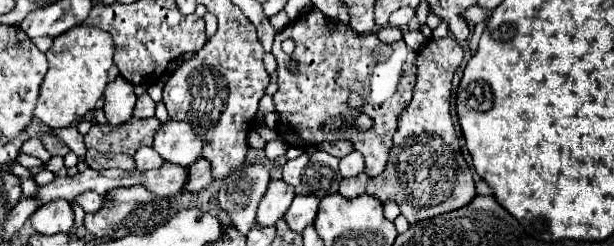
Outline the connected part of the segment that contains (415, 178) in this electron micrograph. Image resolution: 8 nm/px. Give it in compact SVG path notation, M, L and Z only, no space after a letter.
M450 36L442 40L430 40L420 50L414 98L400 116L386 170L376 178L366 178L366 174L344 178L340 182L342 196L354 198L360 194L370 194L380 202L396 200L410 224L464 208L466 204L470 204L470 200L474 200L474 178L468 162L460 152L450 116L452 76L458 70L462 58L464 50Z

